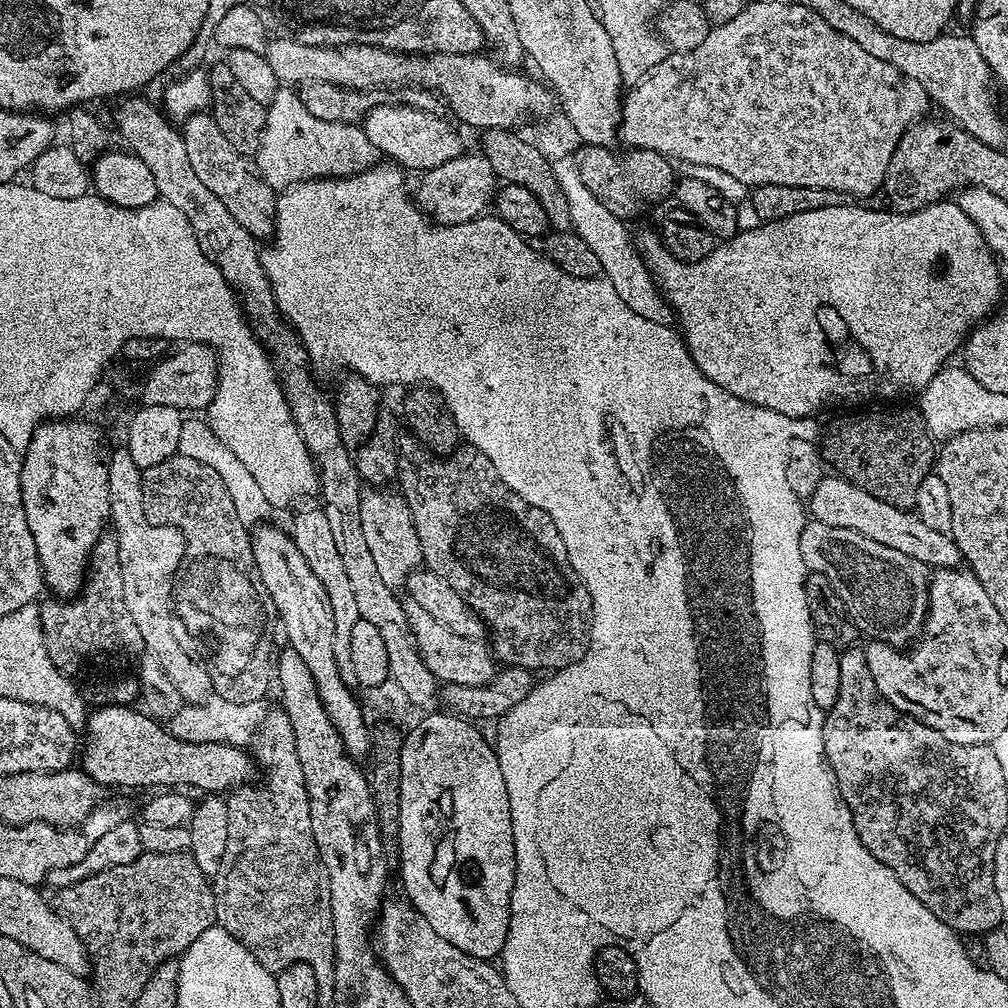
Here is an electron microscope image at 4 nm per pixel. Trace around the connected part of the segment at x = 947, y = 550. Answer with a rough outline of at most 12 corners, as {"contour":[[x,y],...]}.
{"contour":[[825,474],[813,520],[866,534],[929,569],[954,568],[949,533]]}

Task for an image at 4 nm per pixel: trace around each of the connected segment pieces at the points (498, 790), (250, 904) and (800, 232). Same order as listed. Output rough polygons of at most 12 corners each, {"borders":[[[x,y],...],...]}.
{"borders":[[[473,721],[401,750],[400,880],[438,938],[504,950],[510,800]],[[294,726],[256,731],[227,797],[216,924],[334,998],[328,878]],[[955,199],[638,249],[783,416],[919,394],[1001,303]]]}

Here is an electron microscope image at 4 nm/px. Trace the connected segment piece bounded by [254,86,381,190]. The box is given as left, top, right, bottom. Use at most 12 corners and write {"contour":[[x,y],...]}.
{"contour":[[288,86],[254,157],[273,190],[381,159],[360,124],[314,118]]}

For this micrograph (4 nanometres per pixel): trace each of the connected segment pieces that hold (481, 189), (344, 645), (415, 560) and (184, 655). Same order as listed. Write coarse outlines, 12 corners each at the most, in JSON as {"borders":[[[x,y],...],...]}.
{"borders":[[[483,154],[419,177],[414,199],[437,224],[485,215],[498,177]],[[323,507],[292,520],[292,540],[322,582],[338,673],[356,684],[350,633],[361,620]],[[399,491],[360,494],[366,546],[394,590],[424,564]],[[107,457],[122,594],[185,701],[205,675],[174,607],[180,529],[144,513],[141,468]]]}

